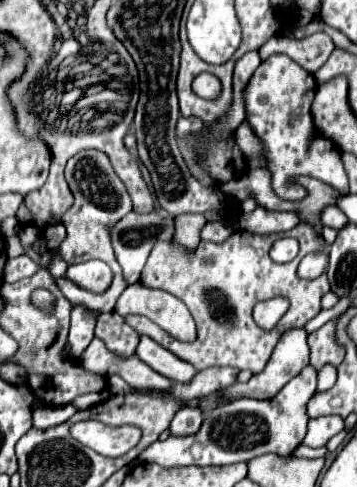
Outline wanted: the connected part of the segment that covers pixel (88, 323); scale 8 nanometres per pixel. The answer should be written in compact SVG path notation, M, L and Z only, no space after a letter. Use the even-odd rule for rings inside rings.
M73 307L71 311L71 329L68 334L69 355L79 359L79 355L89 347L93 341L95 319L87 315L87 307Z

